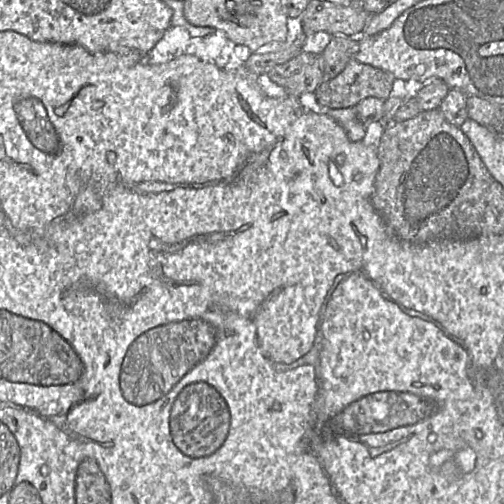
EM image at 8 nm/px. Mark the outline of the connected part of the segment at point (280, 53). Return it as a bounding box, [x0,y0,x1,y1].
[244,18,307,76]

